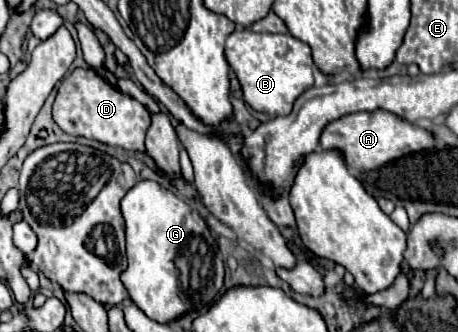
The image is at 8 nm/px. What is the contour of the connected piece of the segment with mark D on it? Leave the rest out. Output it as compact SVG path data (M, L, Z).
M75 68L57 90L53 102L55 122L69 134L99 140L121 150L145 150L145 132L151 124L149 112L143 104L125 92L119 92L93 68Z

